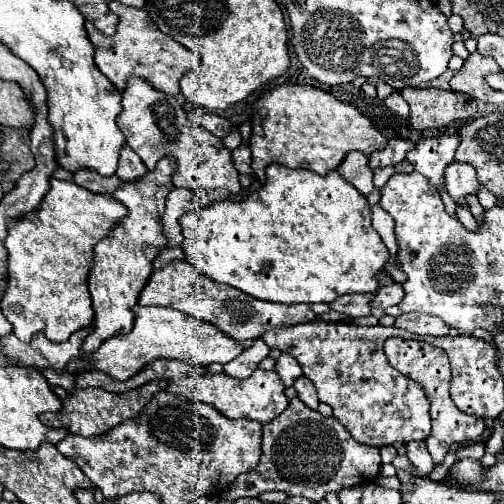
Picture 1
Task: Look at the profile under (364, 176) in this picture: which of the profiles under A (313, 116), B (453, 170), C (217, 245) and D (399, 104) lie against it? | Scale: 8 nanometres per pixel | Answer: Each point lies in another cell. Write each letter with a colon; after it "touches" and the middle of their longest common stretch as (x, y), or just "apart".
A: touches (352, 151)
B: apart
C: touches (350, 183)
D: apart

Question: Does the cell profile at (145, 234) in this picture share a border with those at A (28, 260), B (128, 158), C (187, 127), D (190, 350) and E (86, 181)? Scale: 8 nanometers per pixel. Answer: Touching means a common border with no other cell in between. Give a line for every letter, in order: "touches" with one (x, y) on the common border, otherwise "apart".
A: touches (93, 254)
B: touches (136, 179)
C: touches (174, 171)
D: touches (119, 334)
E: touches (117, 189)

